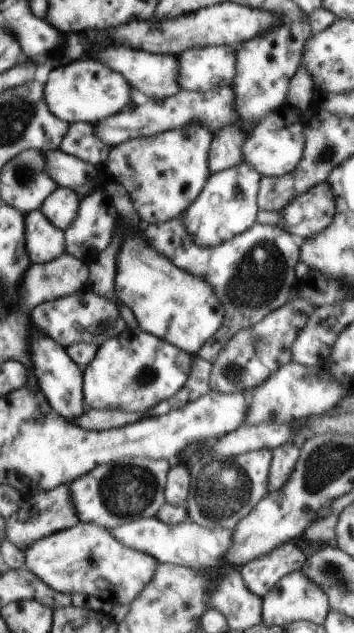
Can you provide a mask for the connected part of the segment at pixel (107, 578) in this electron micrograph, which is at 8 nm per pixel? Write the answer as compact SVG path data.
M83 522L71 528L49 534L48 537L41 538L40 541L33 542L24 551L24 554L27 556L25 567L32 570L33 574L38 575L56 591L69 594L79 592L87 594L87 596L97 596L101 600L108 600L112 603L127 604L127 606L135 601L144 592L144 589L151 584L151 580L161 563L154 555L125 546L110 529Z

